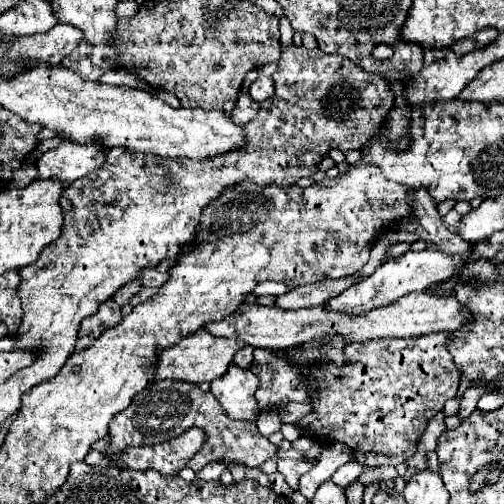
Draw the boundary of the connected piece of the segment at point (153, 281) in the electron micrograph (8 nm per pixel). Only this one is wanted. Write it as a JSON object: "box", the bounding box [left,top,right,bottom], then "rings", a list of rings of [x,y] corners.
{"box":[139,269,167,287],"rings":[[[143,269],[139,279],[143,287],[161,287],[167,281],[167,273],[159,273],[157,269]]]}

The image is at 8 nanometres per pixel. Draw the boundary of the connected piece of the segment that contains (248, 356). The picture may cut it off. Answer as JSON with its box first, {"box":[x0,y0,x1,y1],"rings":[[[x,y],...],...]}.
{"box":[233,345,253,369],"rings":[[[245,345],[243,349],[239,349],[239,351],[235,353],[233,361],[235,361],[235,365],[247,369],[247,367],[251,365],[251,361],[253,361],[253,347],[247,347],[247,345]]]}

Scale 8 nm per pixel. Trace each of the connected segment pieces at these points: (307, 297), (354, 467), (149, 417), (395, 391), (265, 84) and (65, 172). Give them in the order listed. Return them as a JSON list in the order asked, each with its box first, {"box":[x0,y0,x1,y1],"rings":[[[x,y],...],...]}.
[{"box":[275,277,355,309],"rings":[[[347,277],[347,279],[323,279],[323,281],[311,283],[311,285],[299,285],[299,287],[291,289],[289,293],[279,295],[275,299],[275,305],[279,309],[319,307],[327,299],[331,299],[331,295],[339,295],[339,291],[351,287],[353,283],[355,283],[355,279]]]},{"box":[331,461,365,489],"rings":[[[349,461],[341,466],[331,477],[334,483],[345,489],[350,483],[357,480],[363,472],[365,465]]]},{"box":[105,381,277,471],"rings":[[[153,381],[147,389],[137,393],[131,405],[117,413],[109,423],[111,445],[105,453],[105,459],[113,467],[121,467],[119,453],[131,445],[155,445],[167,439],[181,435],[189,427],[201,427],[207,433],[207,441],[201,451],[189,459],[189,467],[193,471],[201,471],[211,461],[223,463],[243,463],[247,467],[259,467],[277,452],[266,437],[259,433],[255,423],[231,419],[221,403],[211,393],[203,393],[199,387],[191,387],[191,391],[183,389],[181,381]]]},{"box":[297,331,461,455],"rings":[[[441,331],[441,333],[429,333],[429,335],[421,335],[421,337],[407,337],[407,339],[375,339],[375,341],[367,341],[367,343],[349,343],[345,347],[345,357],[347,357],[347,367],[337,369],[333,363],[325,363],[313,371],[309,371],[309,379],[311,379],[311,391],[315,391],[315,403],[311,403],[313,413],[309,417],[303,417],[301,421],[297,421],[297,427],[311,427],[311,437],[315,437],[317,441],[321,441],[325,445],[325,441],[341,441],[345,443],[351,451],[375,451],[375,453],[383,453],[383,455],[405,455],[407,451],[413,451],[421,439],[421,435],[425,433],[425,427],[429,423],[429,419],[439,413],[443,409],[443,403],[451,397],[457,395],[459,389],[459,381],[461,381],[461,373],[455,367],[451,353],[449,353],[449,343],[451,335]]]},{"box":[249,77,273,103],"rings":[[[257,77],[249,87],[249,95],[257,103],[269,99],[273,95],[273,79],[271,77]]]},{"box":[37,141,105,187],"rings":[[[61,141],[59,147],[49,149],[47,153],[43,153],[43,155],[37,159],[37,175],[43,177],[43,179],[57,181],[57,183],[61,183],[63,187],[69,187],[75,179],[85,177],[85,175],[89,175],[91,171],[99,169],[99,167],[103,165],[103,155],[105,155],[103,147],[95,147],[95,145],[79,147],[79,143]]]}]

